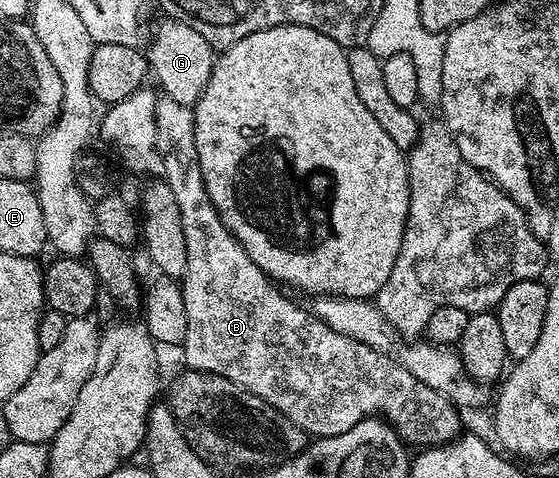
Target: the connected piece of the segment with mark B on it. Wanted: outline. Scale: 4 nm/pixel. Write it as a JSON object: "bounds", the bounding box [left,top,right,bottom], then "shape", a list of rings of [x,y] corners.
{"bounds":[155,97,462,449],"shape":[[[166,97],[158,98],[157,108],[155,109],[155,125],[157,126],[155,151],[159,156],[159,163],[161,159],[162,165],[165,166],[165,172],[163,172],[165,183],[171,185],[171,193],[175,197],[175,202],[179,205],[179,218],[183,221],[183,238],[185,244],[187,244],[187,267],[184,275],[179,280],[181,292],[183,293],[183,305],[187,305],[187,333],[185,334],[185,342],[183,344],[183,350],[185,350],[184,366],[190,371],[210,371],[219,377],[227,377],[227,381],[235,381],[235,385],[255,393],[255,397],[263,397],[272,407],[283,412],[300,431],[304,431],[306,436],[309,437],[326,439],[332,435],[347,433],[347,429],[359,425],[359,421],[380,416],[382,413],[384,418],[395,428],[397,436],[406,444],[412,445],[414,443],[414,448],[417,449],[437,447],[440,443],[449,443],[452,439],[462,434],[462,412],[451,401],[447,401],[447,397],[435,393],[435,389],[431,389],[431,385],[423,385],[423,381],[411,377],[411,373],[407,373],[407,369],[403,369],[396,358],[390,357],[386,352],[376,351],[373,347],[363,345],[343,333],[337,333],[335,329],[328,327],[319,316],[314,315],[312,310],[305,308],[304,311],[299,304],[292,303],[281,292],[284,290],[280,286],[274,285],[269,276],[264,275],[259,269],[259,265],[255,265],[255,261],[251,261],[251,257],[247,257],[241,242],[235,239],[233,234],[226,229],[224,221],[219,217],[219,213],[215,209],[215,205],[205,188],[203,173],[199,169],[199,153],[195,149],[195,117],[193,116],[193,107],[179,105],[179,101],[173,101]]]}

